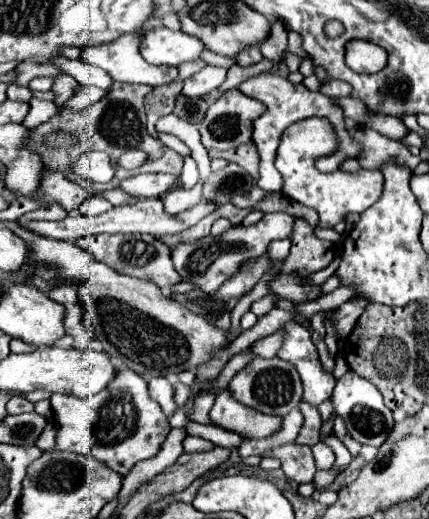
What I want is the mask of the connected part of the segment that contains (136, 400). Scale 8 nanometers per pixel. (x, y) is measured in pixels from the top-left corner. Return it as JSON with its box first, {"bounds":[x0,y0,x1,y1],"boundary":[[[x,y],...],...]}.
{"bounds":[50,367,170,475],"boundary":[[[126,367],[116,371],[116,377],[112,377],[108,389],[102,389],[90,399],[58,393],[52,395],[50,401],[58,421],[54,449],[90,455],[104,461],[120,475],[128,475],[136,461],[156,455],[170,431],[160,405],[148,395],[146,381]]]}

